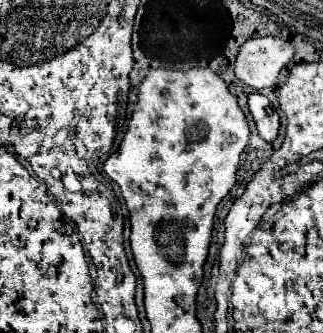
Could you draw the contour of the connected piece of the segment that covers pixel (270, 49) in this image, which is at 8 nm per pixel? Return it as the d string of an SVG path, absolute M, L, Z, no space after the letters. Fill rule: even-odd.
M263 36L247 40L235 60L235 76L255 90L273 88L281 68L285 68L295 50L293 46L277 36Z

